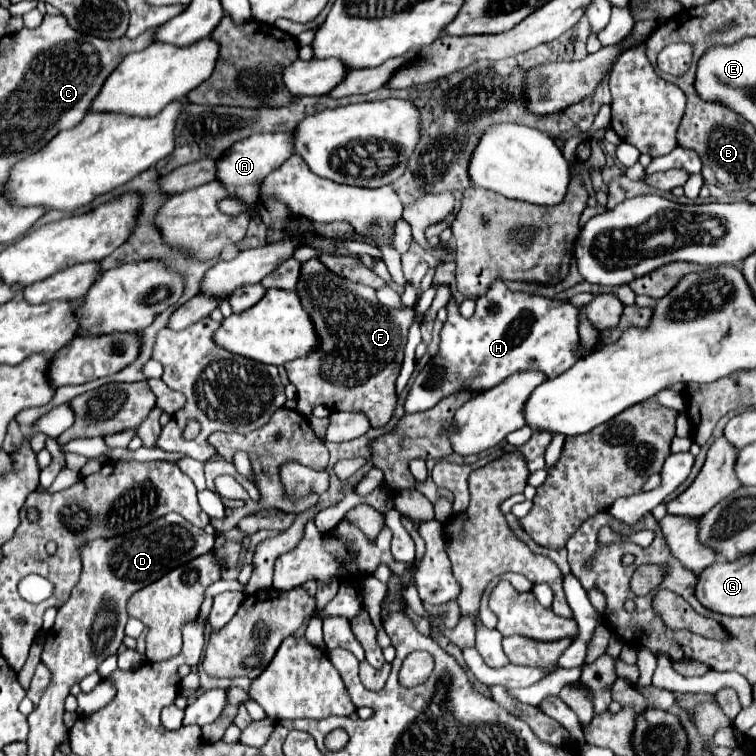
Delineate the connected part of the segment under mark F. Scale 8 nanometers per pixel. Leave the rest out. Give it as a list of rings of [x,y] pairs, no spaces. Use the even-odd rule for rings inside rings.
[[[317,258],[301,264],[297,294],[319,334],[319,346],[307,358],[295,358],[285,364],[289,382],[297,388],[297,412],[309,418],[311,410],[319,404],[329,410],[363,410],[373,428],[385,426],[395,410],[395,382],[415,310],[411,310],[409,320],[405,308],[385,308],[373,288],[343,280]]]

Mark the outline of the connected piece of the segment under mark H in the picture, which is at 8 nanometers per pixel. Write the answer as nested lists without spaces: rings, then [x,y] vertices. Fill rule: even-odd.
[[[503,280],[493,282],[487,294],[477,298],[477,310],[471,318],[459,314],[459,304],[451,296],[447,322],[441,328],[439,352],[419,370],[405,400],[405,412],[425,412],[443,398],[459,392],[491,390],[517,372],[537,370],[547,378],[555,378],[581,358],[577,326],[579,308],[573,302],[551,300],[529,292],[511,292]],[[491,304],[497,304],[495,312],[489,310]]]

